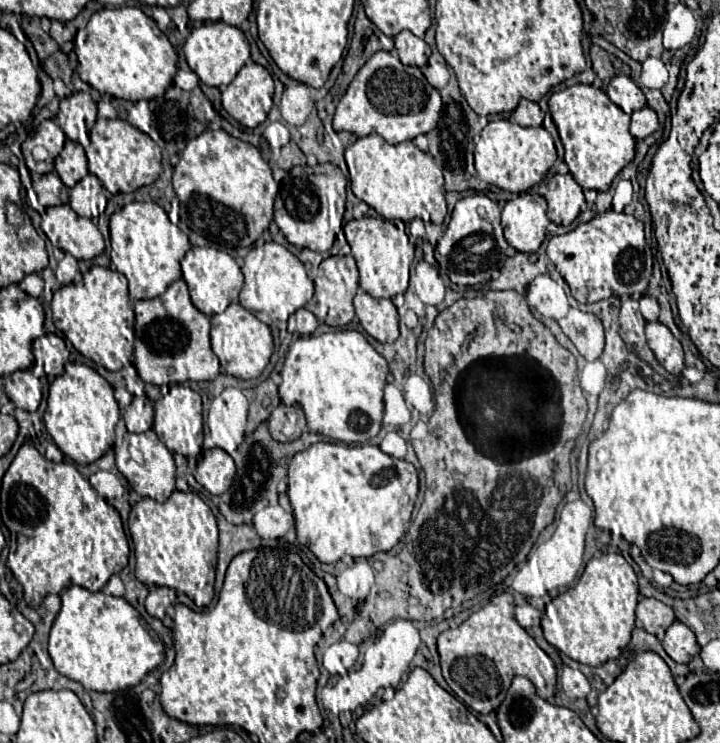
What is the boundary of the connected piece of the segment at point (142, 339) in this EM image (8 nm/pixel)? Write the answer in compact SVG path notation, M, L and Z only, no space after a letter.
M183 279L171 283L167 291L155 299L143 299L135 303L135 367L145 383L165 385L183 381L211 381L219 375L219 359L211 351L209 343L209 317L197 311L189 299Z

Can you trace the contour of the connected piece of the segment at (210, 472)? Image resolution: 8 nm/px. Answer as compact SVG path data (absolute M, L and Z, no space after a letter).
M219 447L205 449L197 459L197 475L199 475L199 483L211 495L221 495L233 483L235 463L225 451L219 451Z

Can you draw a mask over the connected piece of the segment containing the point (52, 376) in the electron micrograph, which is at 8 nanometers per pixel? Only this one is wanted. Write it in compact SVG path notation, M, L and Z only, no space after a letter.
M45 334L34 341L32 351L34 363L43 363L44 372L50 384L64 373L70 351L63 339L55 334Z

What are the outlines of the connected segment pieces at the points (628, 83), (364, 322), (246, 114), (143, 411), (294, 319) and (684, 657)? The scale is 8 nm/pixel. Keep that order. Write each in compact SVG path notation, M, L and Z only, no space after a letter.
M617 75L615 79L611 79L611 83L607 85L607 95L625 113L633 113L645 105L643 91L627 75Z
M357 293L355 311L361 327L381 343L393 343L399 337L399 315L391 299L375 299L369 293Z
M249 61L223 89L223 109L241 125L257 127L273 105L273 79L265 67Z
M135 397L133 403L127 407L123 421L129 433L143 433L149 431L153 425L153 407L147 397Z
M299 309L295 311L288 319L287 329L289 333L301 333L301 335L311 335L317 329L319 323L317 317L307 311L307 309Z
M675 621L667 629L663 639L663 649L675 663L689 663L699 653L699 645L695 641L693 631L681 621Z

